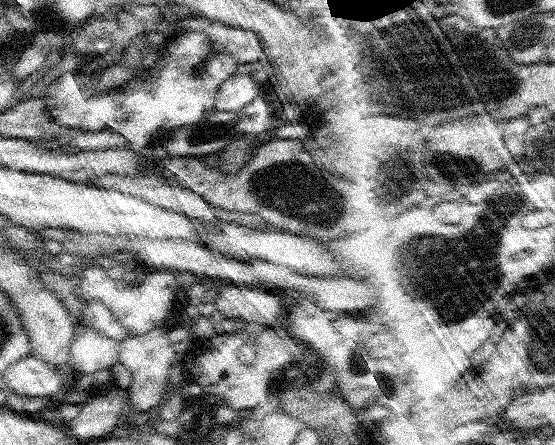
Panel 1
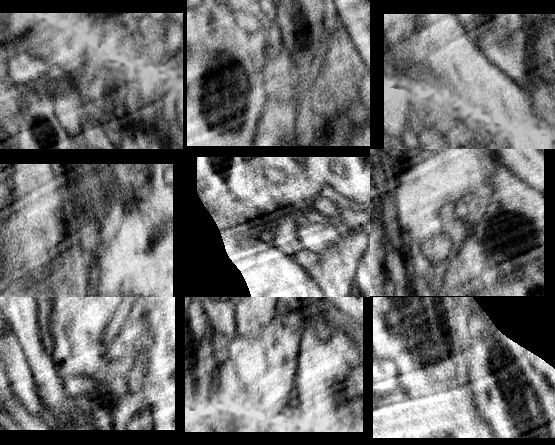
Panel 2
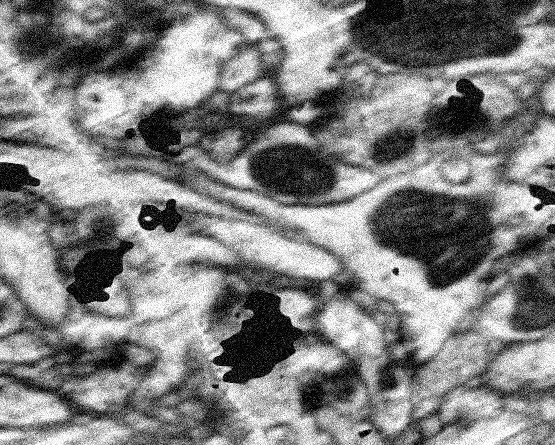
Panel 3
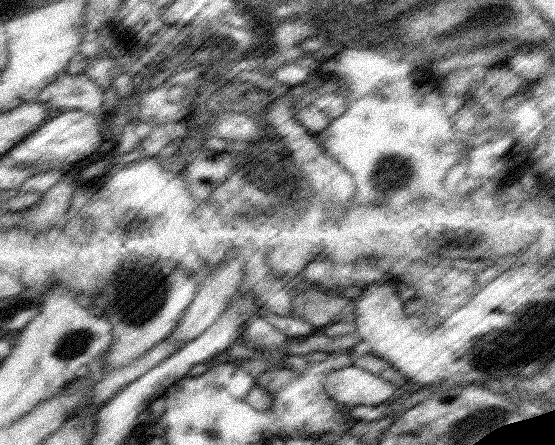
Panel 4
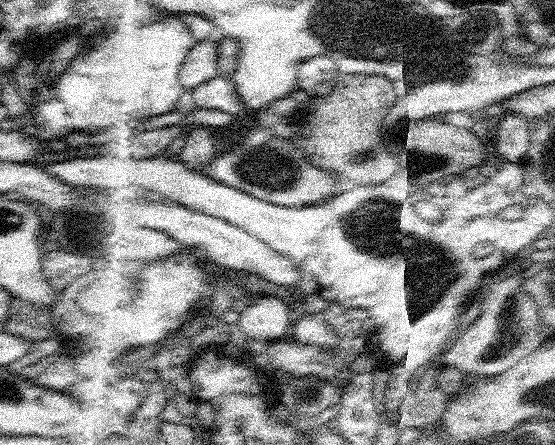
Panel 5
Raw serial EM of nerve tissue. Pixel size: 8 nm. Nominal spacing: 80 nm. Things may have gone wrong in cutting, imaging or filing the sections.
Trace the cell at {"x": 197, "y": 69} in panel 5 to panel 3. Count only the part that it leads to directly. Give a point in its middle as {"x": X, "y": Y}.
{"x": 243, "y": 67}

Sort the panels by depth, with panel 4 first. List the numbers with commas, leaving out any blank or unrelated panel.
4, 2, 5, 3, 1

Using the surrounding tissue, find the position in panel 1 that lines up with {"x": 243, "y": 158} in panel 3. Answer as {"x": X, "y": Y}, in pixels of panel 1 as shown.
{"x": 248, "y": 178}

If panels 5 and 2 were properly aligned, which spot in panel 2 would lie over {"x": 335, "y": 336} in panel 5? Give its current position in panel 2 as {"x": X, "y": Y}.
{"x": 140, "y": 41}

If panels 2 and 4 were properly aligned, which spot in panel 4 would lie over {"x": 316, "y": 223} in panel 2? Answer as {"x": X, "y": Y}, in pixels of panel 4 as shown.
{"x": 116, "y": 77}

